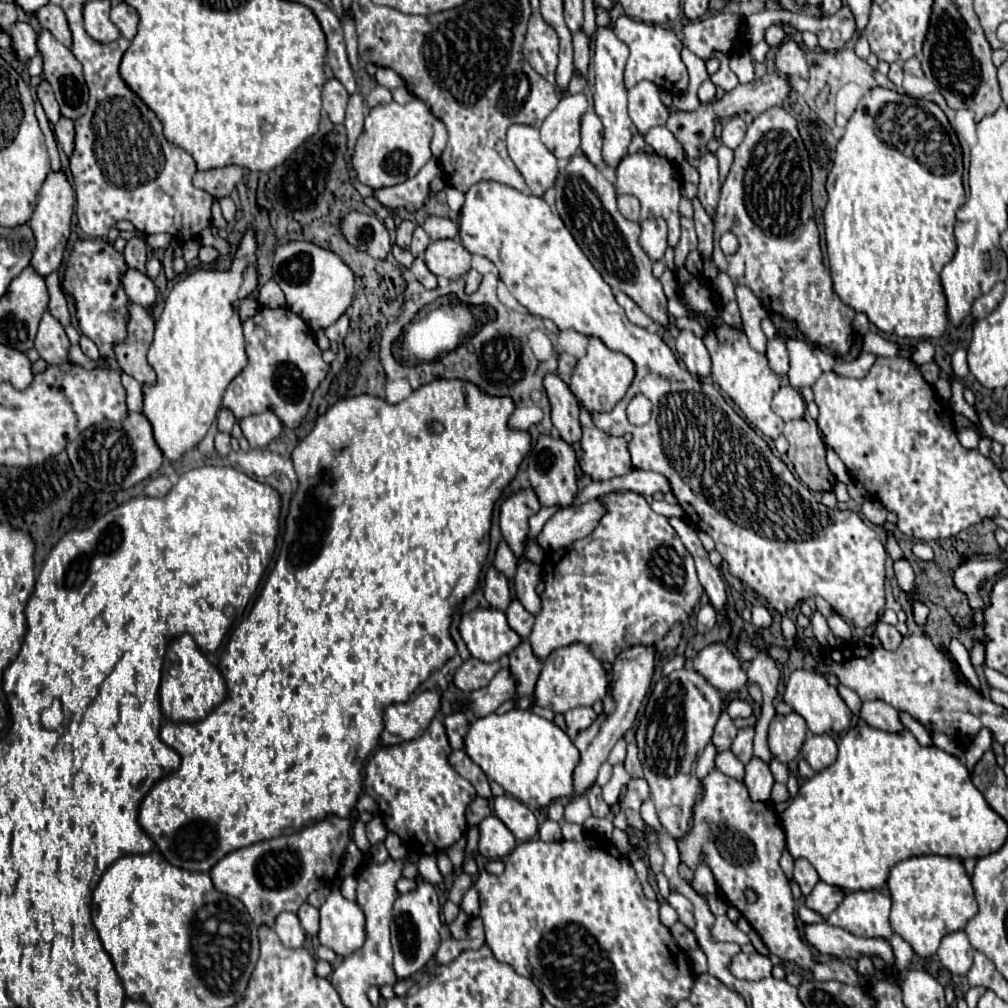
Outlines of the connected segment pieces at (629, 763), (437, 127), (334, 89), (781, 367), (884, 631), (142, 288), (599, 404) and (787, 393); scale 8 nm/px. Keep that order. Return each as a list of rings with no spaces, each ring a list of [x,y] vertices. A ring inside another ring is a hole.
[[[634,742],[628,744],[628,756],[626,756],[626,762],[624,762],[626,770],[630,776],[642,776],[642,766],[638,762],[638,748]]]
[[[436,118],[434,120],[434,138],[432,138],[432,152],[434,156],[440,156],[444,146],[446,146],[446,140],[448,140],[448,134],[446,134],[446,126]]]
[[[336,78],[328,80],[322,90],[322,108],[334,124],[344,124],[346,104],[348,104],[348,92],[344,90],[344,86]]]
[[[778,338],[768,340],[768,344],[766,344],[766,356],[770,360],[770,368],[778,376],[784,376],[788,372],[788,350],[786,350],[784,342],[780,342]]]
[[[879,622],[874,634],[879,638],[886,650],[896,650],[903,639],[903,636],[897,631],[895,626],[884,622]]]
[[[128,268],[122,276],[122,286],[128,294],[128,298],[144,308],[150,308],[154,298],[156,298],[156,290],[154,290],[154,282],[144,276],[140,270],[134,270],[134,268]]]
[[[590,338],[586,356],[582,360],[578,360],[578,364],[572,372],[570,390],[588,412],[608,412],[622,400],[622,396],[626,394],[632,380],[634,380],[632,360],[620,352],[608,350],[598,338]]]
[[[784,386],[776,392],[774,400],[772,400],[772,410],[784,420],[784,422],[790,422],[790,420],[798,420],[804,416],[806,412],[806,402],[804,398],[800,396],[798,388],[792,388],[792,386]]]

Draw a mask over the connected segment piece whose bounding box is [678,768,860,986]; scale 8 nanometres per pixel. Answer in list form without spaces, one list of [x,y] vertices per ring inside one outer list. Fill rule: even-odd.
[[[714,768],[702,778],[702,800],[694,806],[690,832],[678,840],[678,850],[682,864],[690,870],[696,870],[700,862],[708,864],[720,896],[726,902],[732,902],[734,908],[750,922],[768,946],[770,954],[776,954],[782,962],[796,962],[802,970],[812,972],[816,982],[836,980],[860,986],[860,974],[854,972],[848,963],[837,958],[826,963],[816,962],[810,946],[796,926],[790,882],[780,868],[784,834],[772,802],[752,802],[744,782],[724,776],[718,768]],[[744,888],[756,890],[756,904],[748,904],[744,900]]]

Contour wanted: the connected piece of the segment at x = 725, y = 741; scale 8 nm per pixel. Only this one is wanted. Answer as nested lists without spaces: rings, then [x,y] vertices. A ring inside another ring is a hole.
[[[722,708],[720,712],[720,718],[716,722],[716,728],[714,728],[714,736],[712,736],[712,742],[716,744],[718,750],[728,750],[732,746],[732,740],[736,736],[736,726],[732,724],[732,718],[728,716],[726,708]]]

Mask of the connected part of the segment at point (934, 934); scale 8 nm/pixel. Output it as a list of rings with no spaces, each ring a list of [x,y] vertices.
[[[936,854],[912,856],[908,860],[898,862],[890,870],[888,886],[892,894],[892,930],[900,934],[922,958],[936,954],[940,940],[946,934],[964,930],[968,920],[972,920],[978,910],[970,876],[964,870],[960,858]]]

